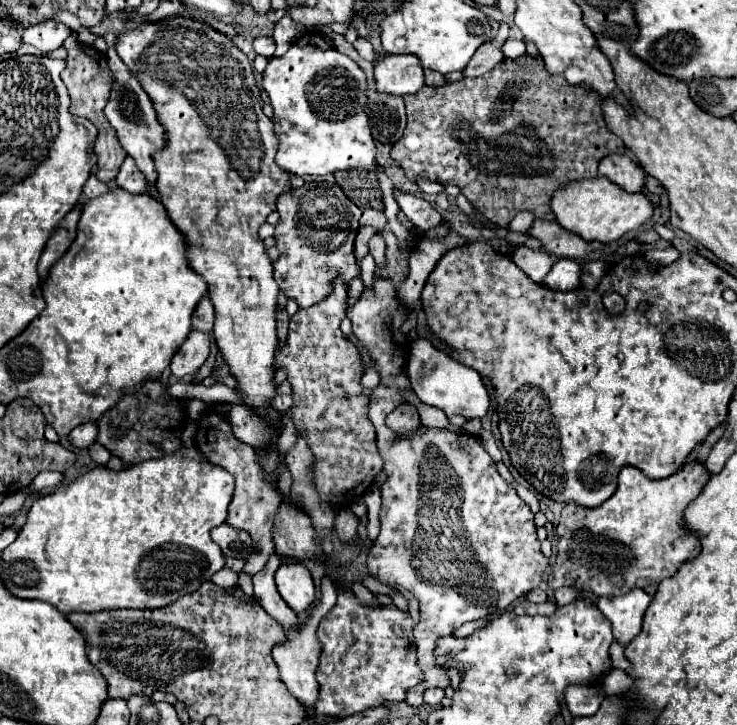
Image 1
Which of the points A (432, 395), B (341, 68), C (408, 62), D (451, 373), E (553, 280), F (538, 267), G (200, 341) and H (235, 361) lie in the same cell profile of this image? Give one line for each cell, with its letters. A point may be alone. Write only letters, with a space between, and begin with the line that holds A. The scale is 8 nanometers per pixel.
A D
B
C
E
F
G
H

